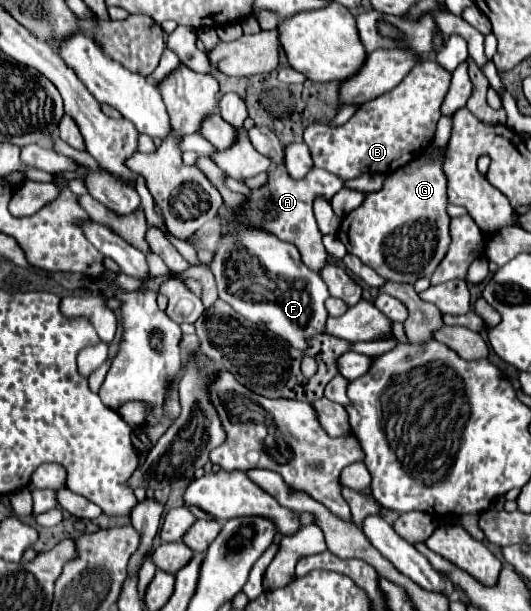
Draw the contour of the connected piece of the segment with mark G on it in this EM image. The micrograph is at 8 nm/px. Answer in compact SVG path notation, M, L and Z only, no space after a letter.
M437 151L433 155L427 155L425 161L417 159L409 163L409 169L399 169L391 173L383 185L381 191L369 193L365 203L343 217L337 237L347 247L347 251L355 257L359 257L365 265L369 265L373 271L377 271L387 281L395 283L409 283L413 285L421 277L431 277L435 267L445 257L451 237L449 237L449 215L445 211L447 207L447 179L441 169L443 165L443 151Z

